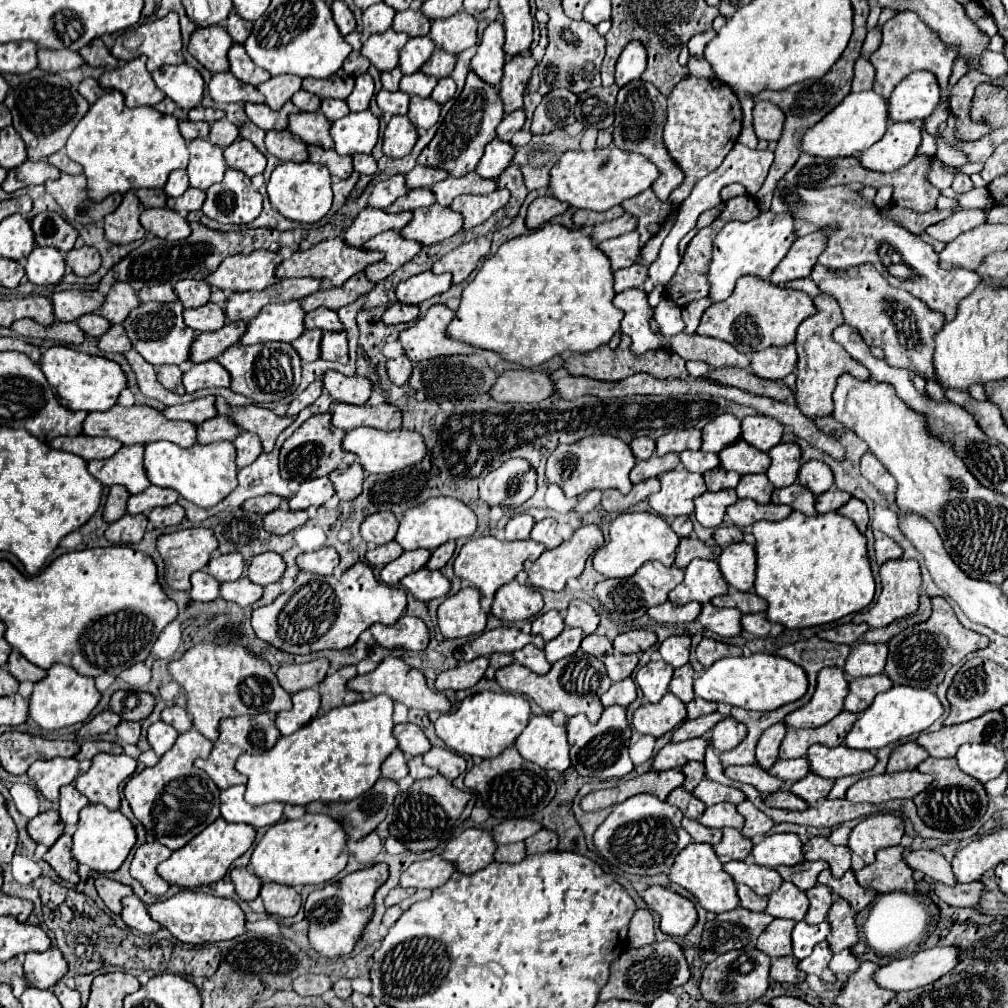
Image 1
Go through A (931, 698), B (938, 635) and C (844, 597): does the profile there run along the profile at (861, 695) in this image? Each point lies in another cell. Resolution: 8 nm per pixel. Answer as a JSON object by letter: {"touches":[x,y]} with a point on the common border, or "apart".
{"A":{"touches":[874,698]},"B":{"touches":[889,677]},"C":"apart"}

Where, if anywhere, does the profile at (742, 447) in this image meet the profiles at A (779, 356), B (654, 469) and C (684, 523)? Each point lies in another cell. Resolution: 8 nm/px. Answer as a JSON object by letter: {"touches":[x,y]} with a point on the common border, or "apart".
{"A":"apart","B":"apart","C":"apart"}

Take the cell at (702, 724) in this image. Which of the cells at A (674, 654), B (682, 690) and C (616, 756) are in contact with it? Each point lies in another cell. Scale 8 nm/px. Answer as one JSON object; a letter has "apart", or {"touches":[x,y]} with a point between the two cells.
{"A":"apart","B":"apart","C":"apart"}

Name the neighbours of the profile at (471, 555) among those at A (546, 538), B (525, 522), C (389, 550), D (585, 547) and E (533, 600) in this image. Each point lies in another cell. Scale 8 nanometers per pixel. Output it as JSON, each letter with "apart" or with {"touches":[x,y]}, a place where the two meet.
{"A":{"touches":[539,542]},"B":{"touches":[517,540]},"C":"apart","D":{"touches":[533,560]},"E":{"touches":[500,587]}}

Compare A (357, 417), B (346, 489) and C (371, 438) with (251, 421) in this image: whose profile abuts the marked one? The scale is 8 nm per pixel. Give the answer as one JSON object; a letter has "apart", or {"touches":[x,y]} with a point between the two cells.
{"A":"apart","B":"apart","C":"apart"}

